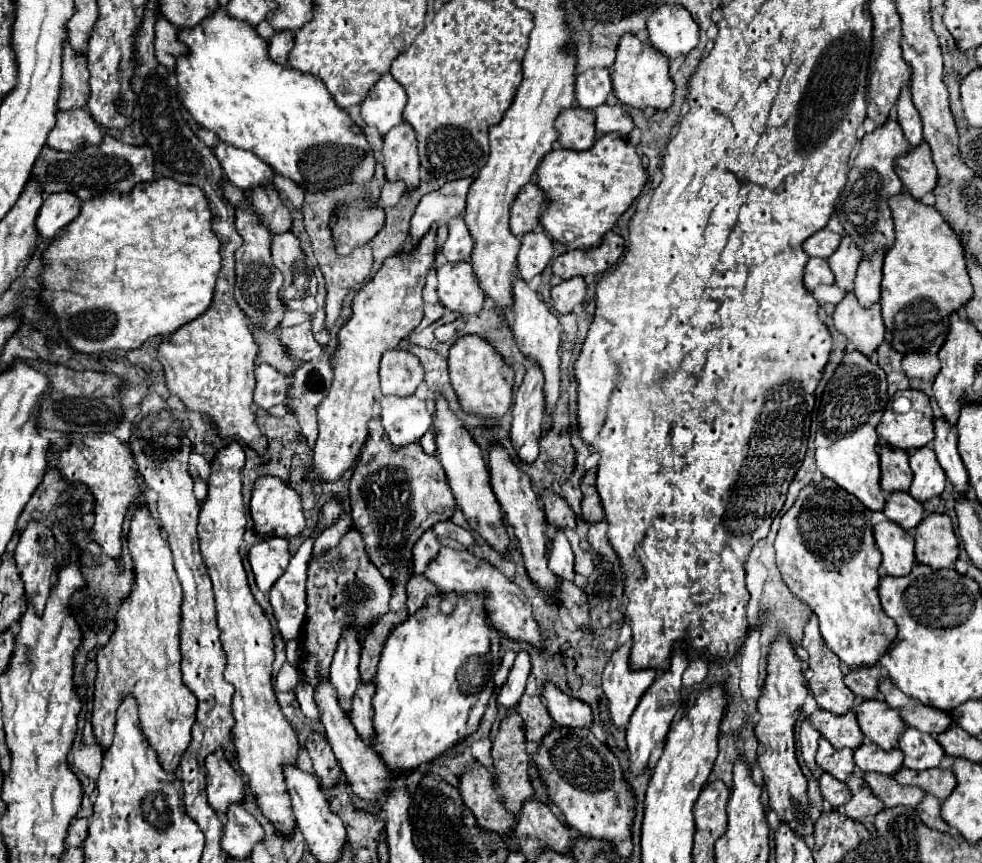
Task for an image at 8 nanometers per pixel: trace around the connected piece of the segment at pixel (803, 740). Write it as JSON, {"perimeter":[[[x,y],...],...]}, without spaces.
{"perimeter":[[[804,718],[802,724],[800,724],[798,736],[800,736],[800,752],[802,752],[804,760],[806,760],[806,766],[808,766],[812,772],[816,772],[818,766],[816,766],[816,762],[814,762],[814,756],[816,756],[816,750],[818,750],[820,732],[810,724],[808,718]]]}

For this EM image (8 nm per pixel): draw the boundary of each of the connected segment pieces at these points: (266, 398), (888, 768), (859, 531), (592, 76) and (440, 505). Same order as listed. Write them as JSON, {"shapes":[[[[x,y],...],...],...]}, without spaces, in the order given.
{"shapes":[[[[268,364],[256,366],[256,390],[254,390],[254,404],[270,410],[276,404],[286,400],[288,378]]],[[[868,740],[858,750],[854,750],[854,762],[862,772],[880,772],[894,776],[902,768],[902,760],[904,754],[898,748],[892,752],[884,752]]],[[[818,478],[800,492],[796,504],[782,516],[774,544],[776,562],[784,582],[802,602],[806,602],[812,608],[812,612],[818,616],[820,632],[826,646],[850,670],[874,666],[880,660],[880,656],[886,654],[888,646],[896,638],[896,624],[884,614],[878,598],[880,552],[874,544],[870,516],[872,512],[864,508],[864,504],[856,500],[852,494],[832,484],[832,480],[828,478]]],[[[590,68],[576,78],[576,100],[580,108],[592,110],[604,104],[606,96],[612,92],[610,72],[606,68]]],[[[376,418],[374,428],[370,430],[368,448],[362,448],[356,472],[350,480],[350,504],[354,528],[362,534],[372,564],[392,584],[392,598],[390,610],[370,626],[362,642],[362,680],[372,680],[376,676],[386,638],[398,624],[408,618],[406,582],[412,576],[408,570],[408,562],[412,560],[412,546],[436,522],[448,522],[456,508],[454,496],[446,484],[444,468],[434,456],[424,454],[420,444],[408,444],[404,448],[394,446],[382,428],[380,418]]]]}

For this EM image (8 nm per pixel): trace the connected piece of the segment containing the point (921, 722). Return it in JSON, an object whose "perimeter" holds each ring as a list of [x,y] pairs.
{"perimeter":[[[890,680],[880,682],[880,694],[884,696],[886,704],[900,710],[900,716],[906,720],[906,726],[912,726],[920,732],[928,732],[938,736],[940,732],[946,732],[952,726],[952,716],[948,712],[930,708],[920,704],[918,700],[912,700],[904,692],[900,692]]]}

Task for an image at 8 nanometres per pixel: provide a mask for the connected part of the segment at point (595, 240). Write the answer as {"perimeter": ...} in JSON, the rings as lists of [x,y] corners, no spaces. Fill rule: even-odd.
{"perimeter":[[[602,136],[590,150],[552,150],[536,170],[536,186],[544,192],[548,208],[540,214],[540,224],[548,236],[566,248],[596,248],[604,234],[638,198],[646,184],[646,172],[636,148],[628,138]]]}

